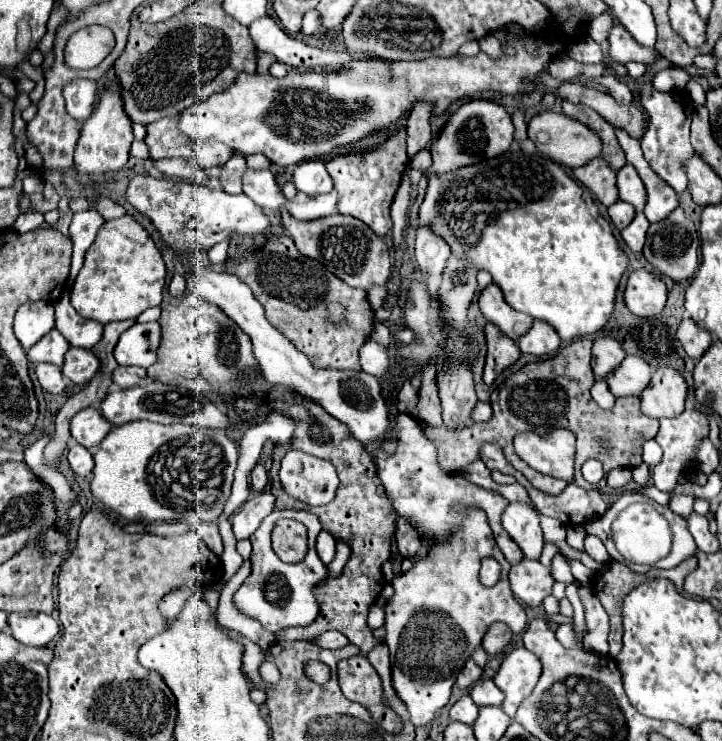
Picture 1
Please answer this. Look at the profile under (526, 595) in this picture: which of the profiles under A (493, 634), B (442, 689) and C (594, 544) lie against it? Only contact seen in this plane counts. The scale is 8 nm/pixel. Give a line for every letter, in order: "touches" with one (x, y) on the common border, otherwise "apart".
A: apart
B: touches (511, 588)
C: apart

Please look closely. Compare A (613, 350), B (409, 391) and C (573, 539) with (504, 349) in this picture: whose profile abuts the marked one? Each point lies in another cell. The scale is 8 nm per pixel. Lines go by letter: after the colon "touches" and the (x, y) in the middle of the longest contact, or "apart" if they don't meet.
A: apart
B: apart
C: apart

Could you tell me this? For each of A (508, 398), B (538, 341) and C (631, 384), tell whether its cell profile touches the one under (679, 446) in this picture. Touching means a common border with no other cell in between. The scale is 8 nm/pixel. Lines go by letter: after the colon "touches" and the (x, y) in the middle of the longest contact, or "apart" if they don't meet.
A: touches (658, 428)
B: apart
C: apart

